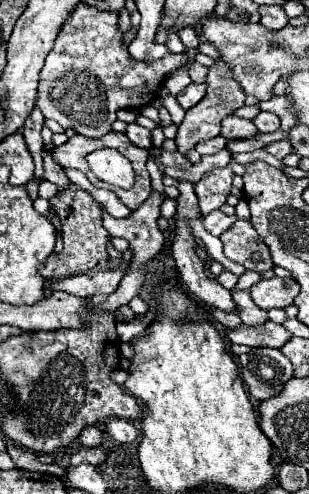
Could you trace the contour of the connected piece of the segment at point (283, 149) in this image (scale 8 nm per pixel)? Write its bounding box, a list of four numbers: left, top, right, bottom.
[264,139,292,159]

